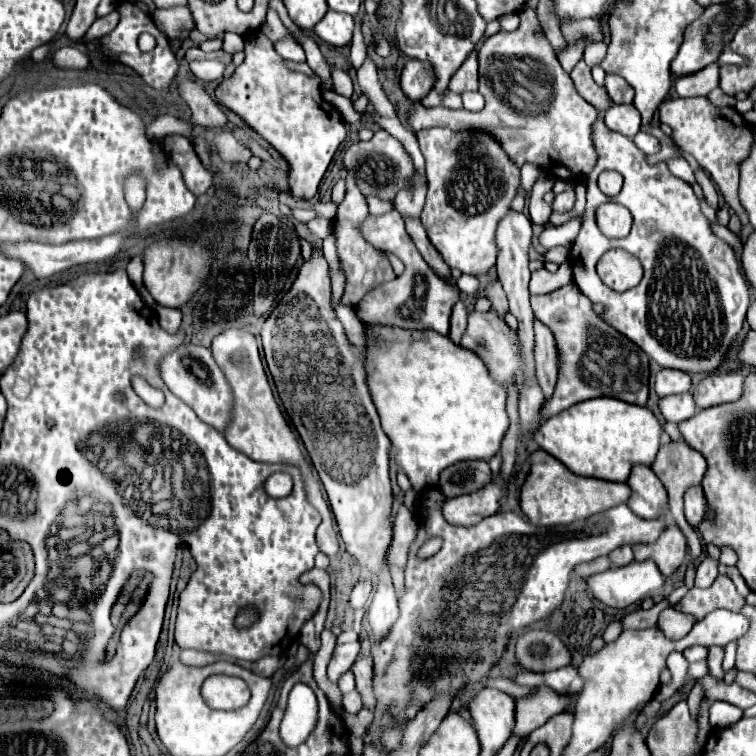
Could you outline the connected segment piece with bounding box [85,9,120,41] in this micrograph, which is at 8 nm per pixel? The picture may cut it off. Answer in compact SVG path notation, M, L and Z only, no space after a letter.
M117 9L113 10L103 18L97 18L86 32L85 38L93 41L107 35L116 28L116 24L118 24L119 19L120 14Z

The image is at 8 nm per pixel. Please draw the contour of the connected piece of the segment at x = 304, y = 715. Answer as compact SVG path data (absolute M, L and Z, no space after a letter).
M299 682L289 693L280 738L288 748L298 748L310 736L318 720L318 702L312 689Z

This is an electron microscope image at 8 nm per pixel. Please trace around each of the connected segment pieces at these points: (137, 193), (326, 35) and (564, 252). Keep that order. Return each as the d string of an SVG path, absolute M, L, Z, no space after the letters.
M138 176L128 178L126 182L126 202L132 208L132 212L140 212L140 208L144 206L146 200L146 192L144 192L144 180Z
M328 10L326 16L314 26L314 32L332 46L346 46L352 40L354 18L350 14Z
M556 246L556 248L548 250L548 252L546 252L546 260L552 260L552 262L556 262L556 264L566 262L566 260L568 260L568 248Z

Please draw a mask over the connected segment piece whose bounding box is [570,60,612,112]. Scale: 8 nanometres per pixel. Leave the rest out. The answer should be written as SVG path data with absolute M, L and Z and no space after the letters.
M580 60L580 62L574 66L574 70L570 72L570 78L572 78L574 86L576 86L576 92L578 92L586 102L590 102L596 110L604 112L606 108L612 106L612 100L608 98L606 90L592 80L590 68L586 66L584 60Z

